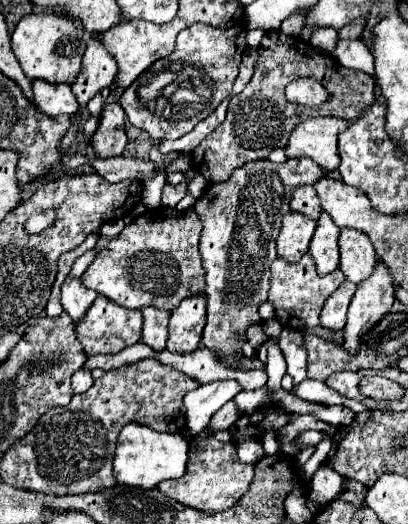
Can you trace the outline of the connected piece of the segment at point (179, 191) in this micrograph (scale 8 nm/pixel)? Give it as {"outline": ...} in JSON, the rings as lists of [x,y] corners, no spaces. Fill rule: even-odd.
{"outline":[[[187,170],[187,182],[181,182],[177,186],[171,186],[171,184],[165,184],[163,186],[163,192],[161,192],[161,206],[169,206],[169,208],[175,208],[177,202],[187,194],[187,184],[189,180],[193,178],[193,170]]]}

